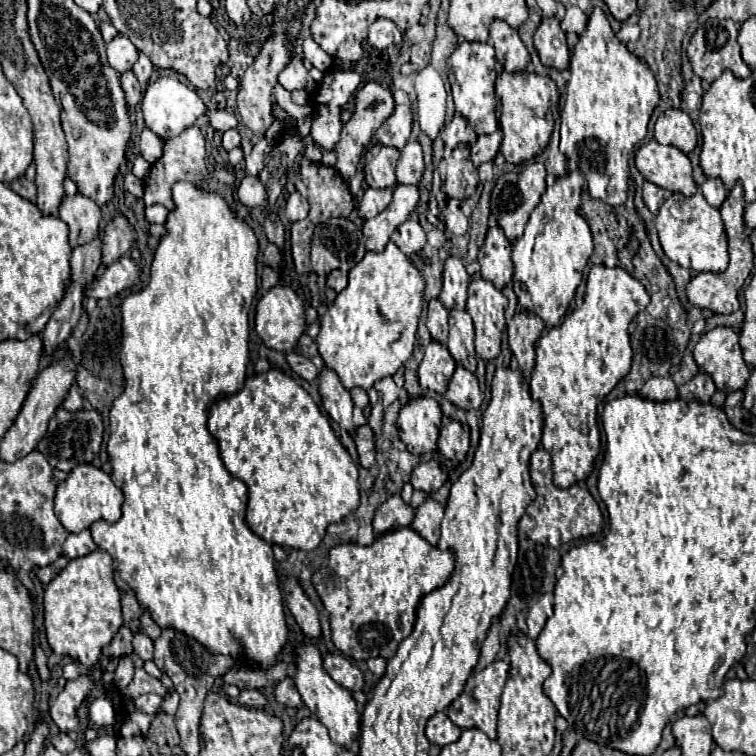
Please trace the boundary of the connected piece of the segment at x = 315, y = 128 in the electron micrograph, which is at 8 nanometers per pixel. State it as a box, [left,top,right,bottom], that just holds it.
[310,71,360,151]

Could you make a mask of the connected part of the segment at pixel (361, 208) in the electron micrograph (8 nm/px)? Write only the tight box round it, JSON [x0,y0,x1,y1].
[358,189,392,219]

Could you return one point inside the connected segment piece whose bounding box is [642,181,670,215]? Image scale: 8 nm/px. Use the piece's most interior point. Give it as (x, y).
(654, 196)

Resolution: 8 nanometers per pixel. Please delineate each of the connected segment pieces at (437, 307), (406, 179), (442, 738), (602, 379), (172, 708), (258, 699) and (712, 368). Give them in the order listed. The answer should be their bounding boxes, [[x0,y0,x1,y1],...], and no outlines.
[[426,299,448,345],[396,141,424,185],[426,713,460,745],[530,265,650,489],[156,691,178,715],[238,689,266,707],[694,325,750,393]]

